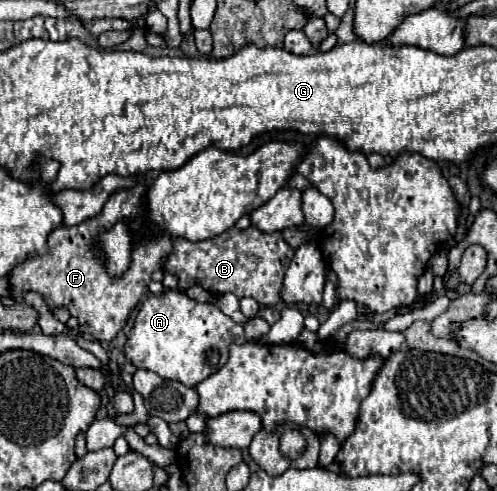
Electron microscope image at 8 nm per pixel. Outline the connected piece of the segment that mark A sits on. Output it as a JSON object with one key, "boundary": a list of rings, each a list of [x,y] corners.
{"boundary":[[[166,289],[142,303],[128,333],[124,355],[136,369],[154,371],[162,379],[194,387],[224,367],[232,343],[246,343],[242,325],[234,323],[214,303],[198,303],[178,289]]]}

